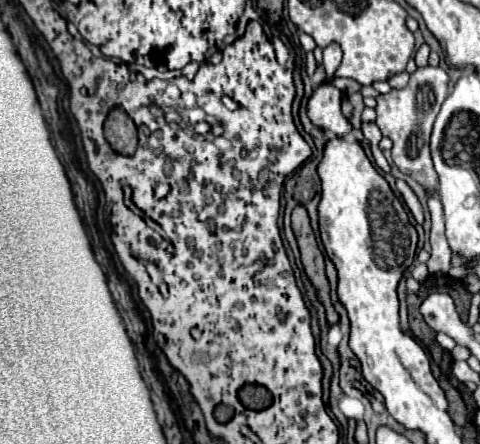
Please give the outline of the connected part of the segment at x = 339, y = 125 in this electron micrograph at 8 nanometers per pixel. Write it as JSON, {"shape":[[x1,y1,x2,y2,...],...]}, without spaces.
{"shape":[[322,84,314,90,310,102,308,102,308,116,310,120,328,130,332,136,344,138,346,134,352,132,352,124,348,118,342,114,342,98,344,92,338,96,338,88,332,84]]}

